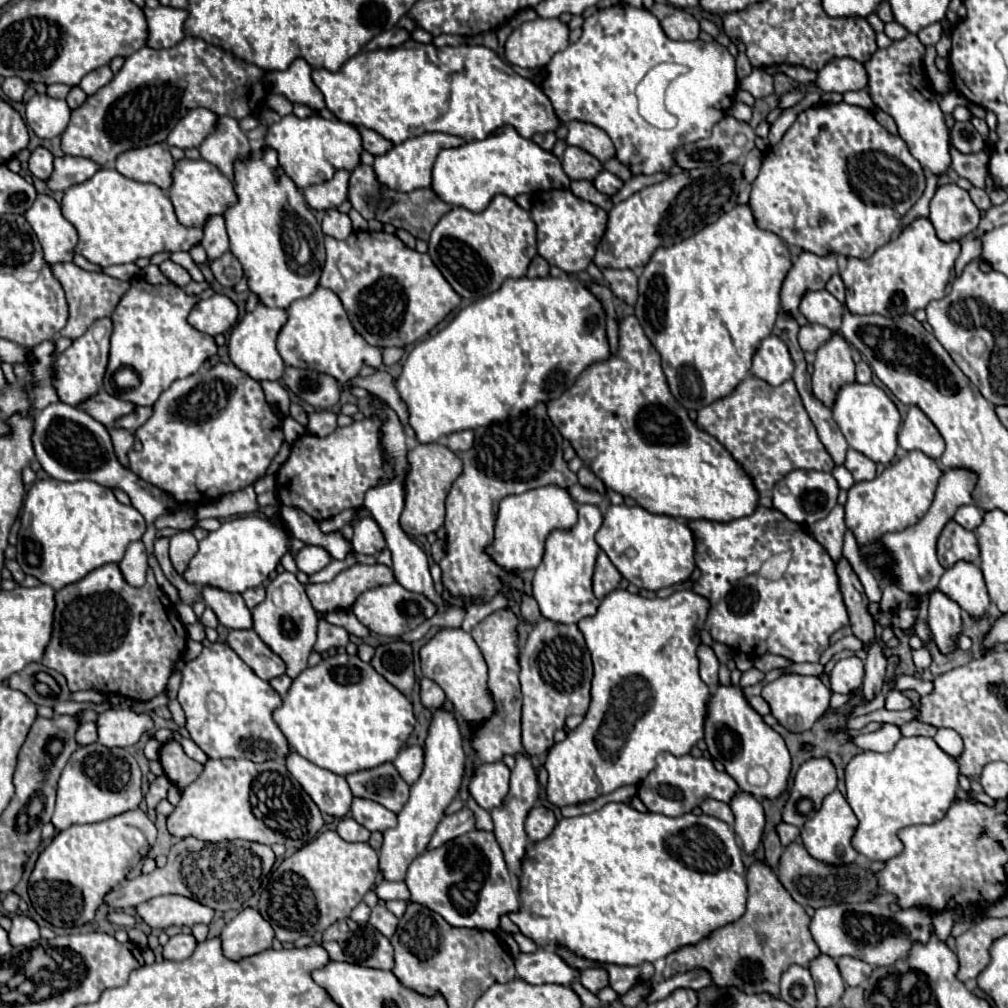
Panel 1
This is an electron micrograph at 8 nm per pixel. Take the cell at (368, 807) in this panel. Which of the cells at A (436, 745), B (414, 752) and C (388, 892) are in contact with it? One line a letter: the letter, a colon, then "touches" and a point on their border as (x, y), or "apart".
A: touches (394, 826)
B: apart
C: apart

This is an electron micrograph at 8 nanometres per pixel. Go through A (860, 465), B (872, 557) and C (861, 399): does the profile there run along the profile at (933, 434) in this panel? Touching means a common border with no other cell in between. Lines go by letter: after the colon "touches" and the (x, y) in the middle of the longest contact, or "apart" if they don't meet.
A: apart
B: touches (922, 453)
C: touches (897, 435)

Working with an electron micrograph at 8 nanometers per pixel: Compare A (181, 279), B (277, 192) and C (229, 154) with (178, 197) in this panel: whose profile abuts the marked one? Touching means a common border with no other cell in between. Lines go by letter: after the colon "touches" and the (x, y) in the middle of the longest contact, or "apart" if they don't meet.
A: apart
B: touches (235, 198)
C: touches (217, 168)

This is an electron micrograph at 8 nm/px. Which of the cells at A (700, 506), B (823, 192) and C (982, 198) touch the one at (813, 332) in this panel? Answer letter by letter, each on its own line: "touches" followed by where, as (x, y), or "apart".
A: apart
B: apart
C: apart

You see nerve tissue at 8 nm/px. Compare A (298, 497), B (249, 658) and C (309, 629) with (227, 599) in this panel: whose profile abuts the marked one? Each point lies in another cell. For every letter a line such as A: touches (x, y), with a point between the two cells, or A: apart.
A: apart
B: touches (240, 629)
C: touches (252, 618)

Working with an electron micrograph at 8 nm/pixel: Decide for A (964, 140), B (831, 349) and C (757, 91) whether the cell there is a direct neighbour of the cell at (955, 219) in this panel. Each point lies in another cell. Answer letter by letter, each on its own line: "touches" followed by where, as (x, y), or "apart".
A: apart
B: apart
C: apart

